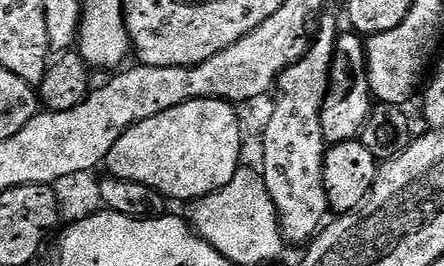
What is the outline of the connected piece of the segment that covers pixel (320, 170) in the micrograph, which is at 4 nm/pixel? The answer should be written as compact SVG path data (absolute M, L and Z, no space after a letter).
M329 18L321 21L305 56L282 71L276 85L278 101L262 132L260 171L278 210L278 231L287 245L309 245L323 227L326 212L331 211L324 186L324 158L328 145L324 130L320 130L320 110L328 104L328 86L332 83L330 67L336 55L334 41L339 35L336 21Z

